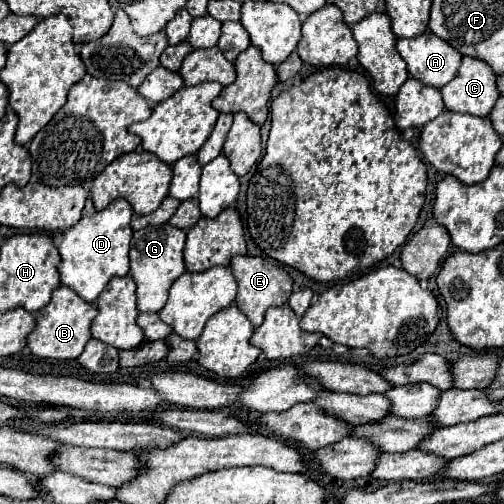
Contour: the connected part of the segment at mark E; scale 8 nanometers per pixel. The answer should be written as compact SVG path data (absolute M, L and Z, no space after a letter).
M235 256L231 260L231 270L233 276L239 284L239 292L237 292L237 306L245 312L245 316L249 318L249 322L257 328L263 318L267 308L271 306L281 306L287 304L291 292L293 292L293 278L289 276L289 272L279 266L275 260L271 258L259 258L259 256Z

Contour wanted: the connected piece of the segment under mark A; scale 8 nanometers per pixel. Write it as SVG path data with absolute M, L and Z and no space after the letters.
M423 32L417 38L399 38L397 52L407 62L407 70L413 78L435 88L443 88L453 80L461 64L459 52L433 32Z

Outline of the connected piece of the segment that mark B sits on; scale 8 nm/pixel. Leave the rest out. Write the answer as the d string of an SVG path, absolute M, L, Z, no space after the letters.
M59 286L51 294L51 302L45 308L41 308L41 312L37 314L37 326L29 334L27 346L39 358L73 360L83 352L85 344L89 342L91 322L93 322L95 316L97 316L97 306L95 304L83 302L77 292L71 292L71 288Z

